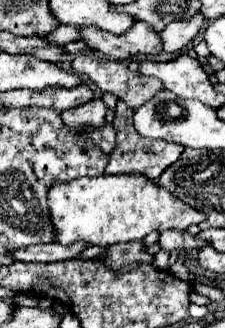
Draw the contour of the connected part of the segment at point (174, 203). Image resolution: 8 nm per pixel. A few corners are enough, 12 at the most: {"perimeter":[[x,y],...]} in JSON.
{"perimeter":[[142,174],[48,192],[60,244],[130,242],[206,214]]}

